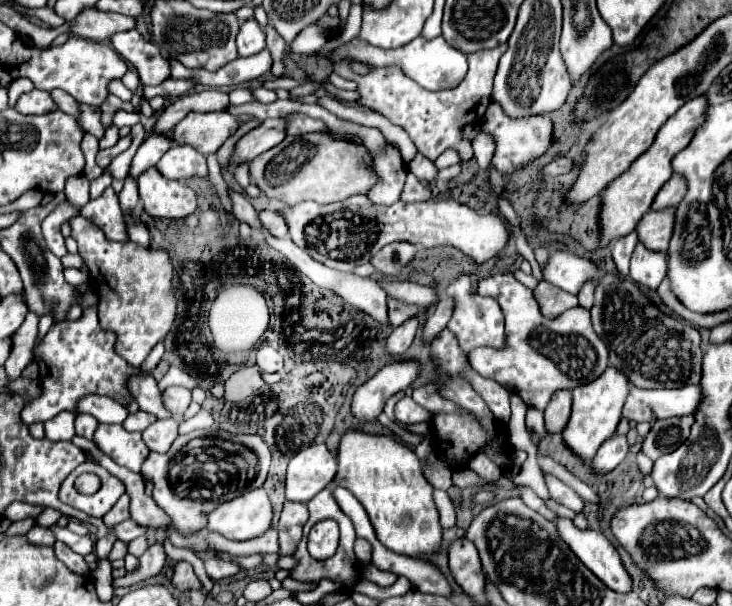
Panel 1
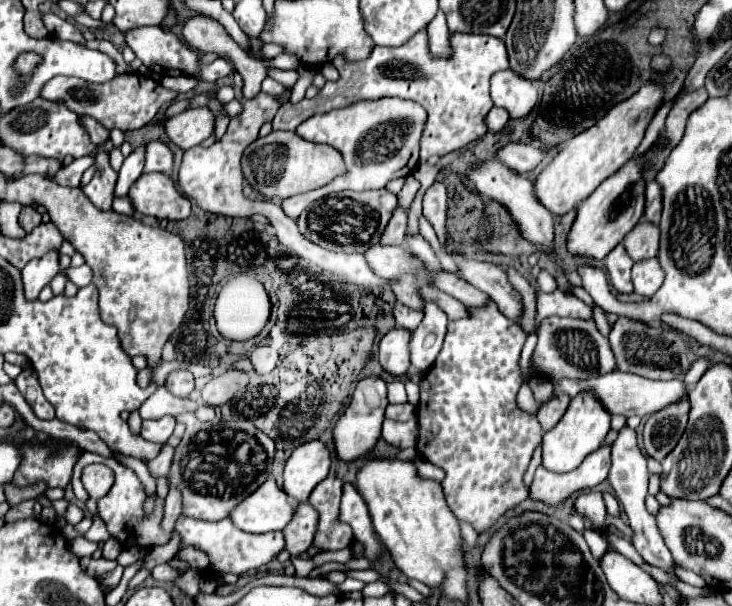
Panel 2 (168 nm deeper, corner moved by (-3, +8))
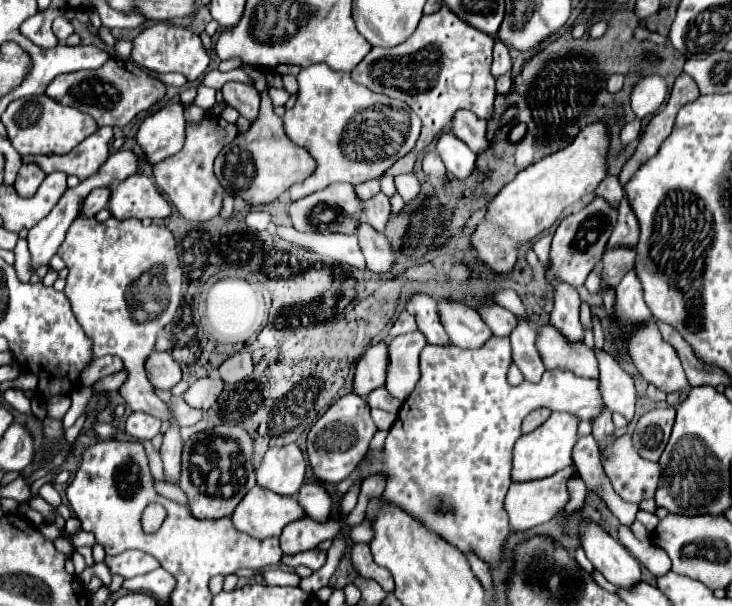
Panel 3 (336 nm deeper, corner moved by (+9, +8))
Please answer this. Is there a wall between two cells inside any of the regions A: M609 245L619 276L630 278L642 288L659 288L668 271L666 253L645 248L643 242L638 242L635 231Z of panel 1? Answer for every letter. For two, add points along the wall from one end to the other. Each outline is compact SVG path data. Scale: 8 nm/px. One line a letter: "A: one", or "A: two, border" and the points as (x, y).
A: two, border (637, 241), (629, 259), (628, 277)

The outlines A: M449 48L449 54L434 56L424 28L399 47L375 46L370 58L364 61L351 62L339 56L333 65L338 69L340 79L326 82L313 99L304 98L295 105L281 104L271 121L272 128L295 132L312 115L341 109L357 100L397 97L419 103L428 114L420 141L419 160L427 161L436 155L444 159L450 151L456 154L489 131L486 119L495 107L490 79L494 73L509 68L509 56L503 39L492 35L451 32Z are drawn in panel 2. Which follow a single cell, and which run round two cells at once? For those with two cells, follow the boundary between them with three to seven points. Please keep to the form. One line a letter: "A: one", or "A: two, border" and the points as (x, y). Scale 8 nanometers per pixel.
A: one

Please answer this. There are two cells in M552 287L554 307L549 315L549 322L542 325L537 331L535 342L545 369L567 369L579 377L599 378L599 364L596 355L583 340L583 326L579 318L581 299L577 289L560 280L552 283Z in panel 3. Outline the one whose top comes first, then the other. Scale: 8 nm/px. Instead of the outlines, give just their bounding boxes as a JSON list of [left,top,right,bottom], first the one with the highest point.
[[549,280,583,342],[535,322,599,378]]

